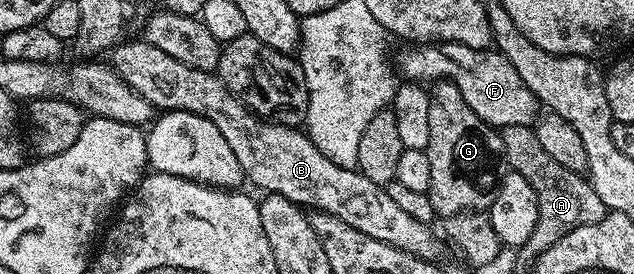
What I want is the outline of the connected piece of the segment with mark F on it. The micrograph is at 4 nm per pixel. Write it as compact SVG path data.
M434 42L412 44L400 58L399 73L409 82L432 84L437 80L453 82L462 92L462 100L474 108L474 112L487 126L532 126L538 117L536 98L526 88L522 76L506 60L506 56L492 48L475 50L457 42Z

